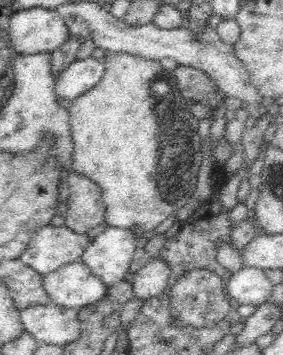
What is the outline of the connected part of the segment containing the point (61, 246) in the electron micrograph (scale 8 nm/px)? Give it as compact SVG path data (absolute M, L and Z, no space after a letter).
M65 224L43 226L30 238L20 258L42 277L57 271L62 265L81 260L91 241L87 234L75 233Z

